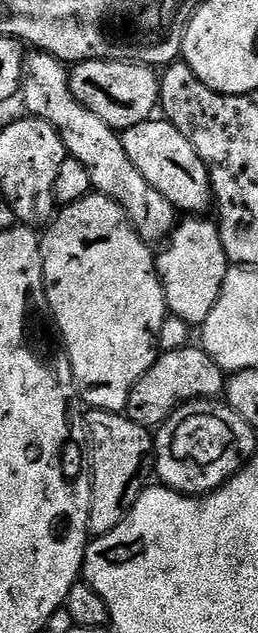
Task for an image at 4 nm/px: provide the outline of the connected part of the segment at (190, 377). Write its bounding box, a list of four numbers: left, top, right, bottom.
[124,345,227,429]

